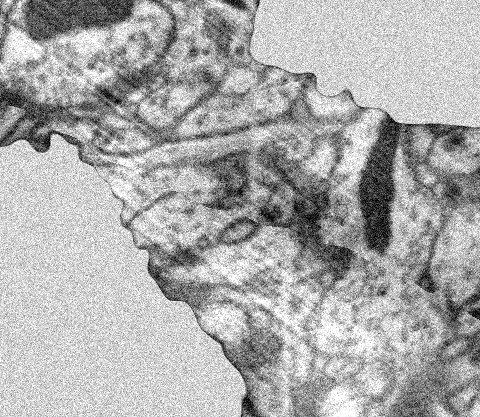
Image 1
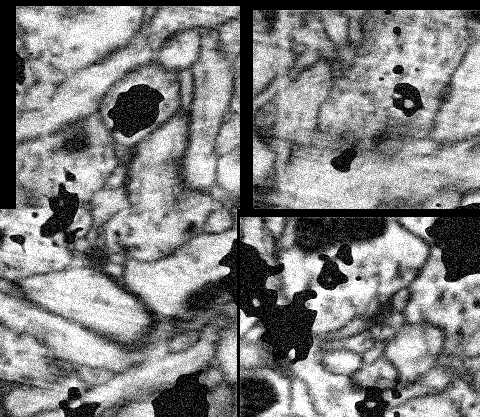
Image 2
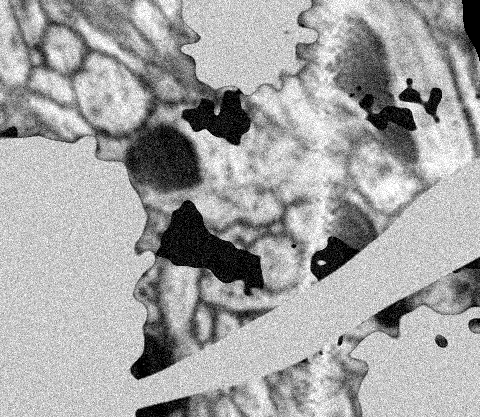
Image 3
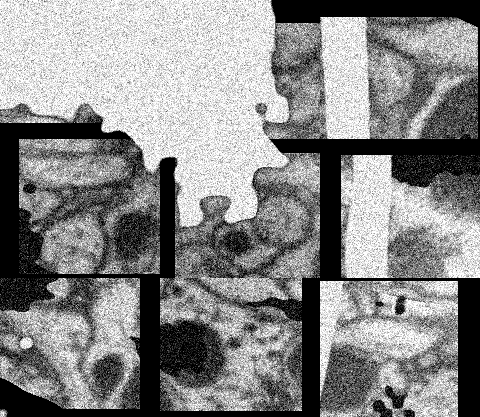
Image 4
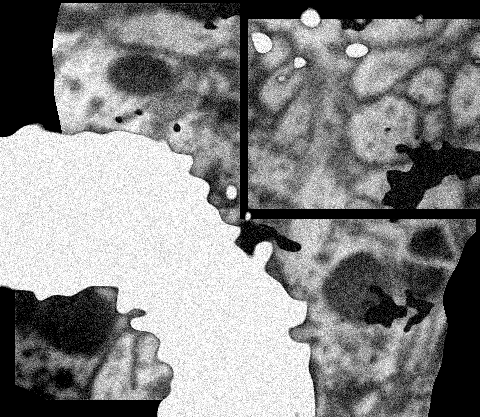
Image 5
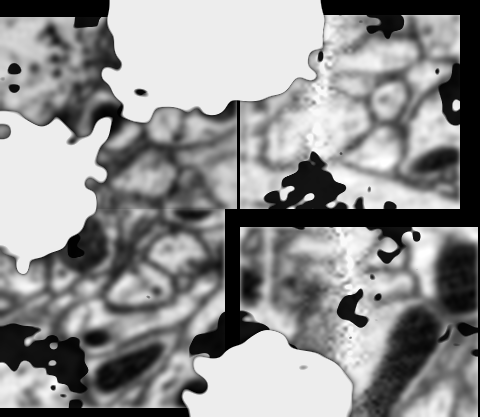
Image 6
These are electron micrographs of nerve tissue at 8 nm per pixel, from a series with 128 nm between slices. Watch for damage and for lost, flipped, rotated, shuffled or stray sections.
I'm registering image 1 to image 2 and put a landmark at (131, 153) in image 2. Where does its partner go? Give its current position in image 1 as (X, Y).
(339, 140)

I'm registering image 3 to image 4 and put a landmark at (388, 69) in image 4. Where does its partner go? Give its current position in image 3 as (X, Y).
(470, 276)

